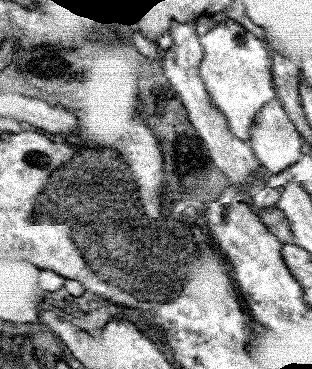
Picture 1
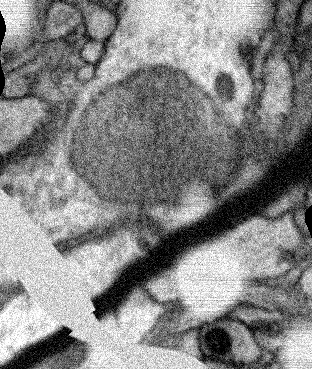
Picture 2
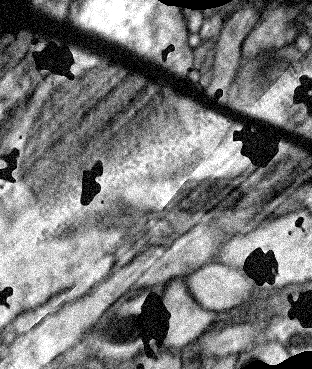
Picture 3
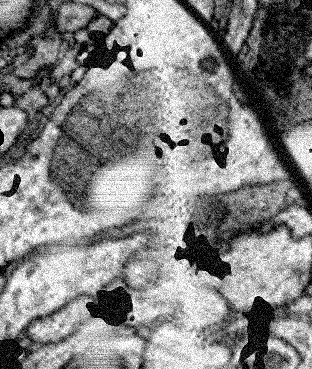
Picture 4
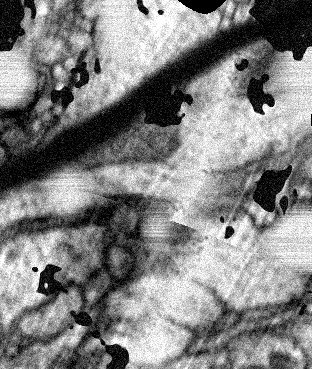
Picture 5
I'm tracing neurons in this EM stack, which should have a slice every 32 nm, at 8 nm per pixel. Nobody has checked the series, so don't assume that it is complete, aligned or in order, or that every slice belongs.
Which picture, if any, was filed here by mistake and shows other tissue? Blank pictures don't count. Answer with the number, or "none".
none

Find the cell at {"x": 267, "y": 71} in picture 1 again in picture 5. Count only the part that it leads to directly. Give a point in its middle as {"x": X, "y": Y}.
{"x": 262, "y": 264}

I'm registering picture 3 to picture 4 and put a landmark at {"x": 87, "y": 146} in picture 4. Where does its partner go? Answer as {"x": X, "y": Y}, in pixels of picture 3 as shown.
{"x": 57, "y": 140}

